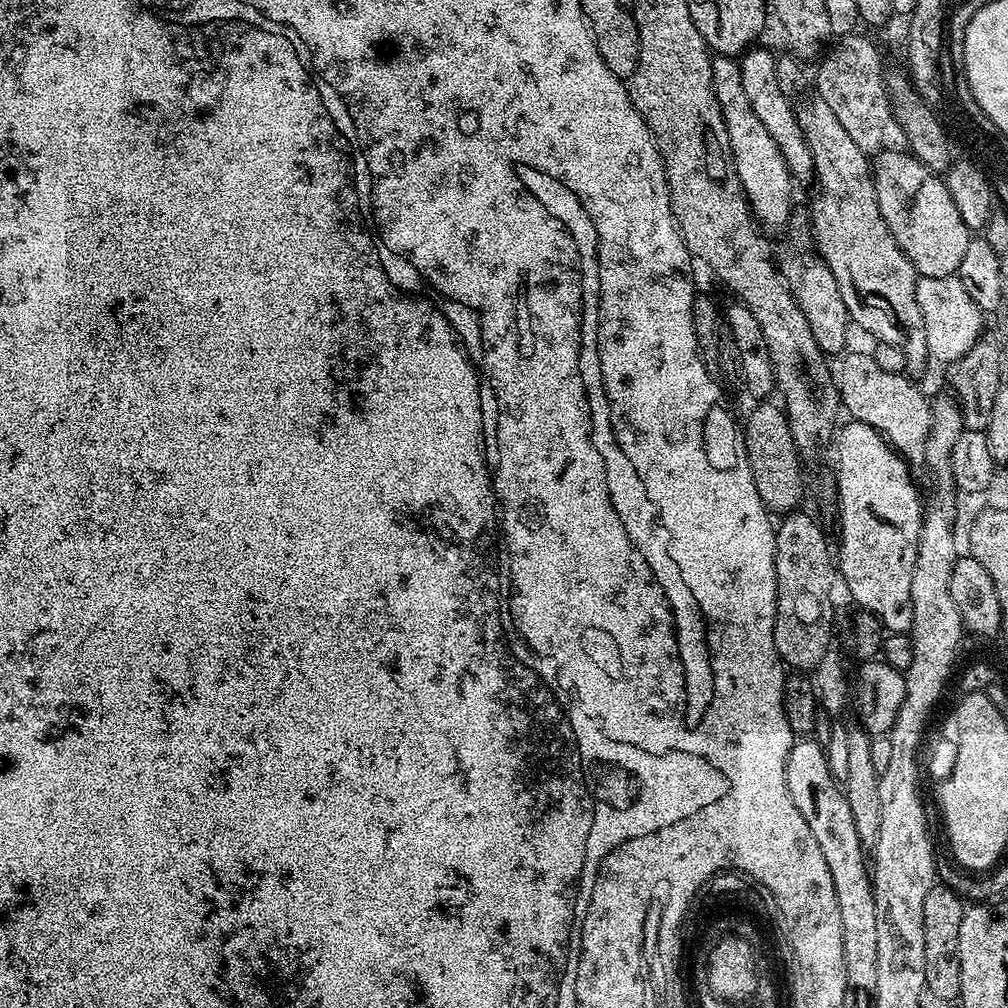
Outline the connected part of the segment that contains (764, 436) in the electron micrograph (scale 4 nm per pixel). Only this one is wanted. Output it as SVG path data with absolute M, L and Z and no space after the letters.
M772 402L757 403L757 408L749 414L748 421L743 421L744 445L754 486L758 486L758 494L769 513L791 514L803 505L800 503L804 500L805 465L796 448L792 428L788 425L788 413L779 403L770 403Z

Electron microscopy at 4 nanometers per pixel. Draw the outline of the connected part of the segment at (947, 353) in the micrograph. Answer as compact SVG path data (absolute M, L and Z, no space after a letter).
M920 276L916 281L916 297L918 310L922 310L922 322L926 326L928 354L933 361L951 362L962 358L962 354L966 354L974 342L981 340L983 332L980 331L984 328L986 313L976 305L974 298L970 298L970 294L966 294L959 276Z

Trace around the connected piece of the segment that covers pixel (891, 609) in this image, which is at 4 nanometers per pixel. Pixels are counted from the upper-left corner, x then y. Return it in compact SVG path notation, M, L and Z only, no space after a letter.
M849 419L848 425L841 427L838 432L836 444L836 480L834 487L838 497L838 509L840 508L840 548L838 544L838 572L842 577L842 584L848 587L848 592L857 600L859 607L863 611L874 614L880 620L881 625L889 633L903 632L911 633L912 623L914 622L914 610L910 602L910 574L914 570L916 561L916 551L918 550L918 538L920 537L920 525L924 522L924 513L922 511L922 500L920 504L920 492L916 489L916 484L912 481L912 472L910 464L905 460L895 448L876 429L863 424L861 421Z

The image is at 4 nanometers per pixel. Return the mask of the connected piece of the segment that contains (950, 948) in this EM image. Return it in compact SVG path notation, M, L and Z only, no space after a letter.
M937 882L932 885L930 894L926 894L926 903L922 905L922 935L926 941L926 992L936 1000L955 1001L962 986L962 966L958 950L958 930L962 930L962 918L966 911L965 901L954 890Z

